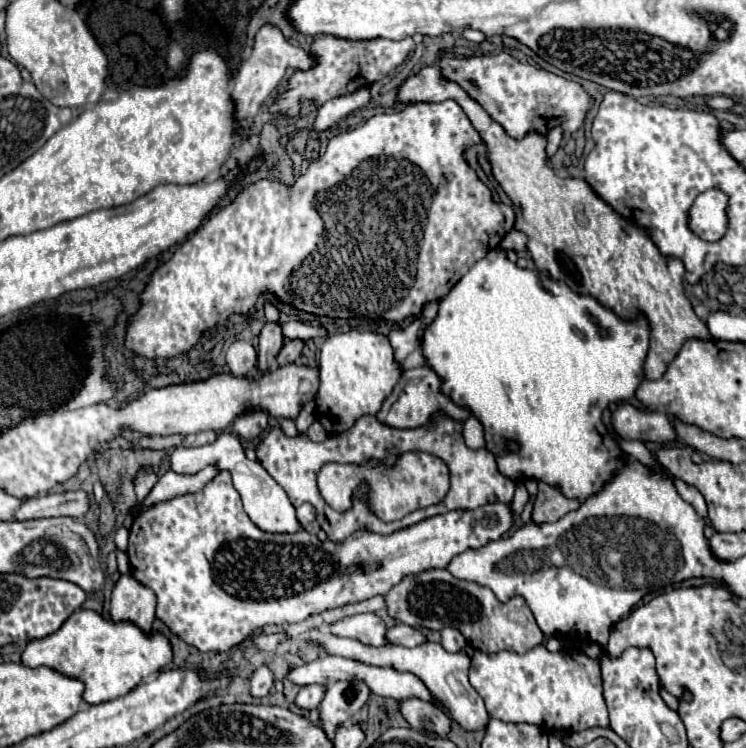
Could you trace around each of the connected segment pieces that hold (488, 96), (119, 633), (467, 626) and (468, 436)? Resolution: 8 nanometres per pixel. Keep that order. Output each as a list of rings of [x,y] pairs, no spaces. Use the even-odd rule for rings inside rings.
[[[507,52],[467,58],[443,56],[437,66],[441,68],[441,76],[445,80],[457,82],[475,102],[483,106],[495,122],[507,130],[509,136],[515,136],[517,140],[525,138],[529,132],[545,136],[555,126],[561,126],[563,134],[573,134],[583,126],[587,112],[595,104],[595,100],[583,90],[579,82],[529,64],[521,64]]]
[[[75,610],[57,632],[27,642],[21,652],[21,664],[29,668],[47,666],[69,678],[81,678],[85,682],[83,700],[101,704],[131,692],[141,678],[157,674],[171,662],[171,656],[171,644],[161,634],[147,636],[131,622],[111,622],[93,610]]]
[[[425,570],[421,574],[405,576],[401,584],[393,586],[385,594],[385,604],[387,614],[393,620],[421,630],[443,630],[447,626],[457,628],[469,646],[481,652],[509,650],[525,654],[539,646],[545,638],[533,618],[533,612],[521,596],[513,596],[507,604],[503,604],[489,588],[457,580],[447,570]]]
[[[469,418],[463,424],[463,436],[465,436],[465,444],[469,448],[483,448],[485,446],[485,436],[483,436],[483,426],[477,418]]]

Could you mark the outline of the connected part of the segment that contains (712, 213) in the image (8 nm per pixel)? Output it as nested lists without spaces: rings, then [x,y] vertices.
[[[707,190],[699,194],[689,208],[689,228],[695,236],[715,242],[727,228],[727,196],[721,190]]]

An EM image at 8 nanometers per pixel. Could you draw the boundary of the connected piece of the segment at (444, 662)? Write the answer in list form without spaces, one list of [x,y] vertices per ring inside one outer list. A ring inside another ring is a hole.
[[[317,628],[309,630],[307,642],[323,648],[325,654],[329,654],[329,656],[353,658],[357,662],[365,662],[365,664],[371,664],[371,666],[389,666],[393,670],[415,674],[417,678],[421,678],[421,682],[425,682],[427,690],[443,706],[443,710],[449,714],[449,718],[453,722],[457,722],[467,732],[483,730],[489,724],[489,714],[485,710],[483,698],[473,690],[473,686],[467,680],[467,672],[469,672],[469,664],[471,664],[467,654],[447,652],[441,644],[433,644],[433,642],[425,642],[425,644],[415,646],[411,650],[403,648],[403,646],[391,646],[391,644],[375,648],[375,646],[365,646],[365,644],[353,640],[353,638],[337,638],[333,634],[325,634]]]

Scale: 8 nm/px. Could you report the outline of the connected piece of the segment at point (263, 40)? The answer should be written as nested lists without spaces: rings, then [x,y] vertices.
[[[263,24],[255,36],[255,44],[251,50],[251,56],[241,64],[239,72],[233,76],[233,100],[235,100],[235,118],[237,118],[237,126],[245,126],[251,124],[253,118],[259,114],[261,104],[277,90],[279,82],[283,80],[287,70],[307,70],[313,66],[313,60],[309,58],[309,54],[293,44],[287,42],[287,38],[281,34],[281,30],[275,24]]]

